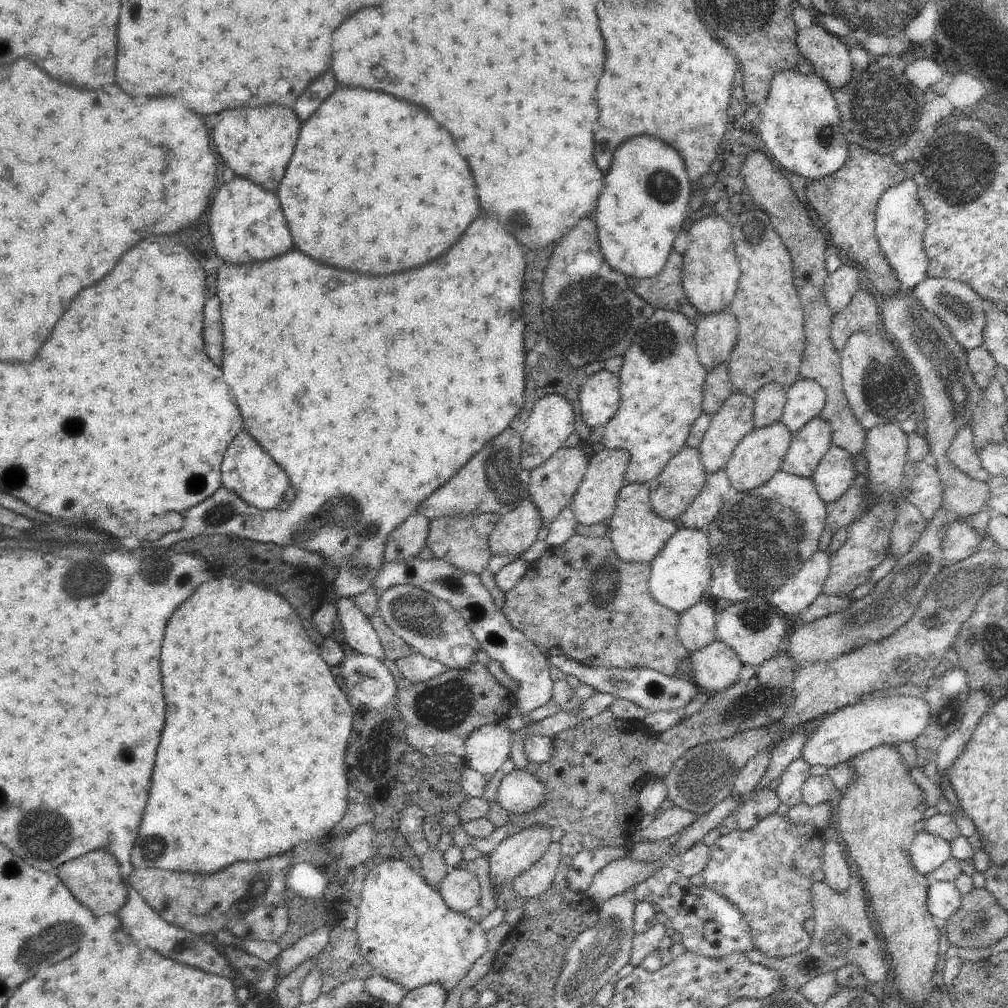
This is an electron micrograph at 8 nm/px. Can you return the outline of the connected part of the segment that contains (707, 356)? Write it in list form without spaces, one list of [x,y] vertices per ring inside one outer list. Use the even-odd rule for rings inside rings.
[[[726,311],[722,314],[698,316],[695,324],[695,341],[702,366],[709,373],[719,364],[727,364],[739,333],[736,318]]]

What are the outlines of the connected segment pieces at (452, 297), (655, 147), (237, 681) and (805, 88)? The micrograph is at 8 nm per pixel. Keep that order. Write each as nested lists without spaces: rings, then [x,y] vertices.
[[[478,218],[470,224],[470,228],[464,232],[462,240],[450,248],[444,256],[436,258],[434,262],[426,264],[424,268],[416,268],[416,270],[410,270],[410,272],[402,272],[402,274],[392,274],[392,276],[360,276],[360,274],[352,274],[352,272],[344,272],[344,270],[336,270],[336,268],[330,268],[330,266],[322,266],[318,264],[316,260],[304,256],[302,252],[298,250],[290,250],[288,254],[280,256],[280,258],[274,258],[270,262],[260,262],[260,264],[246,264],[246,266],[222,266],[218,270],[218,296],[222,300],[222,322],[224,322],[224,364],[222,364],[222,380],[234,390],[234,396],[236,396],[236,402],[238,402],[238,408],[242,412],[242,418],[244,418],[244,430],[256,440],[256,442],[285,470],[289,476],[290,484],[296,488],[296,494],[291,505],[285,511],[279,511],[278,509],[266,509],[260,510],[255,506],[250,506],[247,502],[244,502],[235,492],[228,490],[227,488],[220,487],[210,498],[207,498],[204,502],[201,502],[198,506],[191,508],[184,519],[184,526],[179,531],[174,531],[165,534],[160,540],[152,541],[151,543],[140,543],[139,547],[161,549],[170,548],[173,544],[180,541],[189,541],[196,537],[211,537],[212,535],[234,535],[241,539],[248,539],[257,543],[272,543],[279,547],[297,546],[304,550],[318,553],[326,562],[326,564],[333,566],[338,570],[334,581],[328,586],[326,596],[321,600],[322,605],[334,605],[336,606],[339,599],[352,599],[359,594],[365,593],[369,588],[374,587],[375,576],[379,573],[385,561],[383,556],[385,555],[385,546],[387,538],[402,524],[409,516],[414,513],[418,514],[417,508],[424,502],[431,494],[434,494],[441,486],[444,486],[448,480],[450,480],[455,474],[458,474],[458,470],[462,466],[466,466],[466,462],[478,454],[478,450],[482,450],[482,446],[486,446],[488,442],[492,442],[498,434],[502,434],[510,422],[514,420],[514,416],[518,416],[524,406],[524,388],[526,388],[526,380],[524,380],[524,360],[526,360],[526,354],[524,354],[524,330],[526,330],[526,324],[522,322],[522,290],[524,290],[524,270],[526,270],[526,258],[524,258],[524,252],[522,248],[518,246],[518,242],[514,240],[512,234],[508,234],[504,230],[504,226],[494,220],[494,218]]]
[[[648,136],[632,138],[620,146],[596,208],[597,233],[609,265],[630,277],[656,276],[672,252],[674,238],[684,229],[693,192],[694,185],[677,149]]]
[[[212,576],[206,582],[203,582],[191,595],[186,602],[172,614],[168,626],[166,626],[166,638],[162,642],[162,684],[164,684],[164,698],[166,698],[166,724],[164,724],[164,732],[162,732],[162,742],[158,746],[158,754],[156,754],[156,764],[154,764],[154,774],[152,774],[152,790],[150,790],[150,800],[144,812],[144,820],[139,828],[138,838],[131,850],[131,861],[134,869],[164,869],[166,871],[180,871],[181,873],[198,873],[205,875],[213,875],[220,869],[229,867],[234,863],[242,861],[263,861],[269,859],[270,856],[277,857],[284,853],[291,853],[296,844],[306,840],[315,840],[325,837],[341,820],[346,816],[349,802],[349,782],[346,776],[346,766],[344,766],[344,756],[346,756],[346,748],[348,748],[348,740],[350,740],[350,732],[352,732],[352,714],[354,709],[346,698],[343,690],[336,682],[334,675],[331,673],[331,666],[328,666],[321,657],[318,645],[312,644],[312,640],[308,638],[306,630],[300,624],[300,617],[297,612],[292,610],[291,604],[283,599],[278,593],[262,589],[259,585],[254,584],[253,580],[244,581],[236,576]]]
[[[790,69],[772,78],[756,128],[765,142],[765,152],[779,168],[813,181],[832,176],[844,166],[850,144],[842,132],[833,91],[815,73],[805,75]]]

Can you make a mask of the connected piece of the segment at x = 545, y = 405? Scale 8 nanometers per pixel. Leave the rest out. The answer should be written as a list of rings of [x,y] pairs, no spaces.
[[[560,395],[545,396],[536,402],[527,418],[527,427],[521,442],[521,465],[525,471],[532,472],[542,466],[559,448],[565,446],[565,442],[574,432],[573,406]]]

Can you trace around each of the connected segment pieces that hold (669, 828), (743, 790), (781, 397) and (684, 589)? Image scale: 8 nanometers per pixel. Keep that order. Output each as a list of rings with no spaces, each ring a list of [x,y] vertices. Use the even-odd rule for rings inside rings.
[[[674,805],[655,818],[647,828],[639,830],[637,832],[638,837],[635,837],[634,840],[649,841],[651,843],[668,839],[683,832],[696,820],[696,817],[696,813]]]
[[[767,749],[759,752],[744,765],[744,768],[733,782],[730,797],[744,797],[755,790],[760,779],[765,775],[773,750]]]
[[[778,383],[764,385],[754,396],[754,429],[769,427],[781,420],[787,399],[787,389]]]
[[[679,525],[666,546],[651,562],[651,575],[648,582],[654,600],[682,614],[707,598],[712,576],[712,567],[709,563],[710,551],[706,528],[686,529]]]

